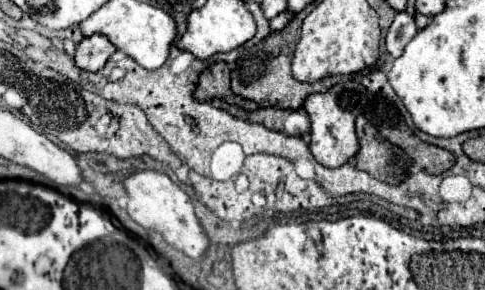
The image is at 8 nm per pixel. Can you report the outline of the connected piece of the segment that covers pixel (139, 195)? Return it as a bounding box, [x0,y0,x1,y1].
[123,170,209,262]

